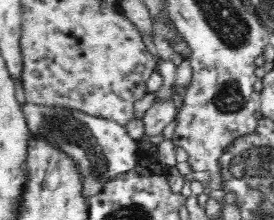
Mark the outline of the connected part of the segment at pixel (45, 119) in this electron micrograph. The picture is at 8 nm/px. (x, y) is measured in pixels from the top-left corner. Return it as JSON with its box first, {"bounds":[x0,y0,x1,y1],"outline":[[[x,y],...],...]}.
{"bounds":[22,102,139,201],"outline":[[[26,102],[22,105],[26,121],[30,130],[33,143],[45,142],[47,146],[53,146],[59,154],[65,154],[73,161],[73,168],[77,169],[81,179],[81,197],[89,201],[92,196],[97,196],[105,190],[105,185],[115,177],[129,172],[138,164],[139,153],[136,141],[129,137],[129,133],[121,123],[112,118],[101,118],[100,116],[87,114],[83,110],[77,110],[72,106],[49,106],[47,104],[31,104]]]}

